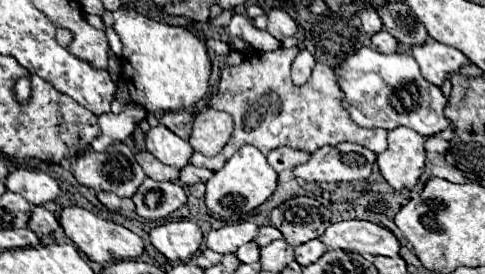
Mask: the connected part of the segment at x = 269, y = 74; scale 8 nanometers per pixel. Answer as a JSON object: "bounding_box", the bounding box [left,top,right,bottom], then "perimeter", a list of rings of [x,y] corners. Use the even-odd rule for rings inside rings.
{"bounding_box":[191,46,387,172],"perimeter":[[[297,46],[281,47],[275,52],[257,52],[251,56],[245,56],[245,60],[239,66],[227,66],[223,70],[219,92],[211,98],[209,106],[215,110],[225,110],[227,114],[233,116],[235,120],[233,136],[217,156],[207,158],[195,152],[191,158],[191,164],[215,172],[243,144],[257,146],[263,154],[269,154],[271,150],[279,146],[289,146],[303,152],[315,152],[315,148],[321,148],[325,144],[335,146],[341,142],[361,144],[373,150],[375,154],[387,148],[387,130],[361,128],[351,120],[349,112],[341,104],[345,94],[337,86],[335,74],[329,66],[317,64],[307,83],[303,86],[293,84],[290,76],[291,64],[298,52]]]}

